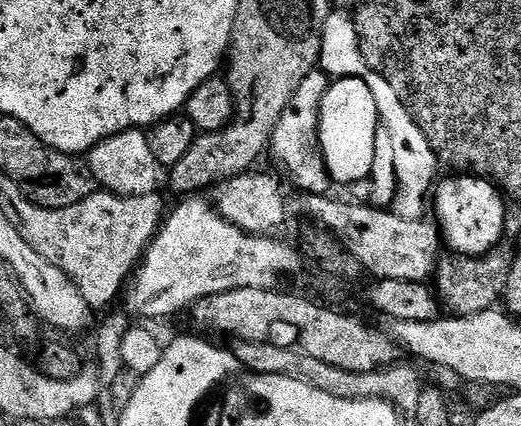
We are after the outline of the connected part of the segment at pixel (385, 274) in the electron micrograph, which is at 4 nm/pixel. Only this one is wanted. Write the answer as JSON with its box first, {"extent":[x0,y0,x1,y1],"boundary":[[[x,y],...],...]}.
{"extent":[304,193,442,282],"boundary":[[[305,193],[304,210],[312,218],[317,218],[319,225],[331,233],[354,254],[355,259],[364,266],[373,279],[414,280],[422,282],[431,279],[436,272],[436,263],[442,257],[442,235],[435,221],[424,222],[420,218],[403,218],[393,214],[391,209],[372,206],[359,206],[356,202],[335,202],[332,196]]]}

